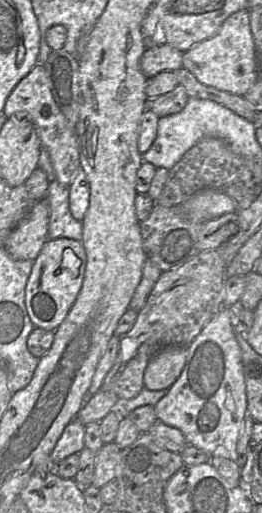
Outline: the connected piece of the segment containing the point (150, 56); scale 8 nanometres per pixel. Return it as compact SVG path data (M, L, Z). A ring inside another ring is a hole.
M169 45L146 49L141 57L140 67L143 74L153 77L162 71L175 71L182 68L183 52Z

